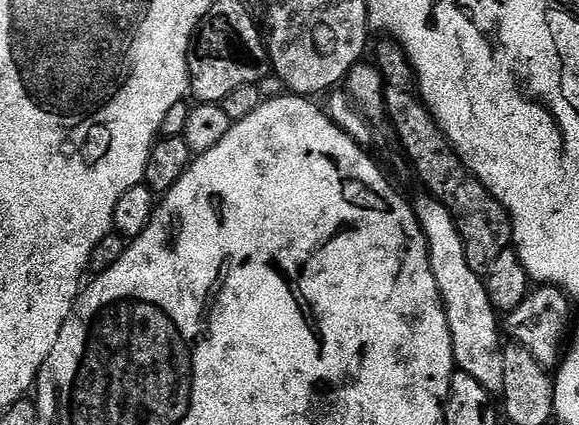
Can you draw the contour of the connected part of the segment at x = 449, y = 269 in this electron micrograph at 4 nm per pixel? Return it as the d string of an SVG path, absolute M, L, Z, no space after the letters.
M422 192L418 199L413 199L412 205L416 220L426 237L428 260L432 264L432 276L436 276L436 288L440 288L452 336L455 367L461 373L472 376L472 380L484 384L489 394L501 395L504 388L504 334L500 329L500 315L488 296L483 275L468 268L464 240L460 240L456 220L452 220L452 212L448 212L444 204L430 197L429 193Z

